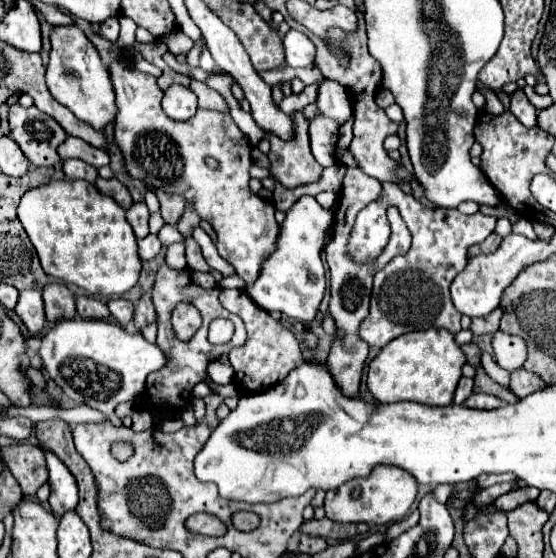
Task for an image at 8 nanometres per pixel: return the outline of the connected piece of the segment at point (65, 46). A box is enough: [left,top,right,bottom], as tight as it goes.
[47,25,117,129]

